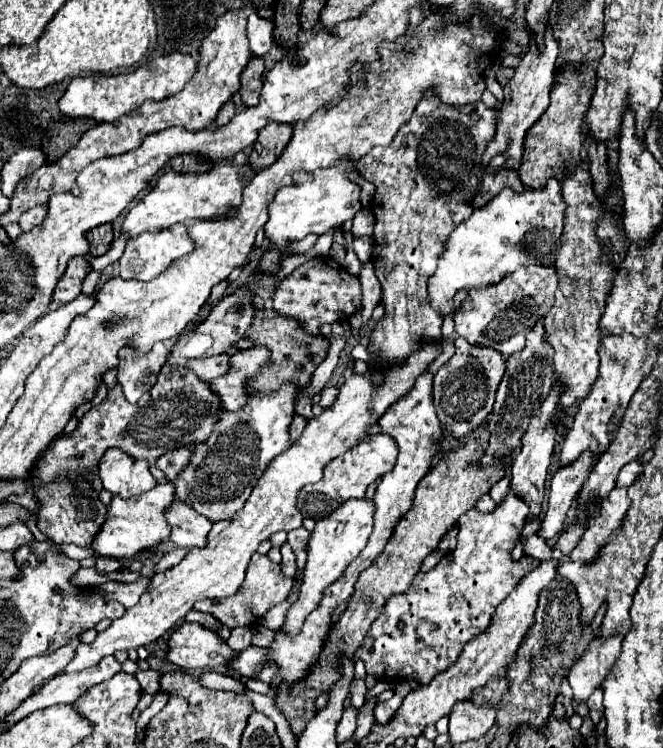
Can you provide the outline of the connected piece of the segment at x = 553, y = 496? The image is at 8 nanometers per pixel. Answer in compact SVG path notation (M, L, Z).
M585 451L577 461L573 461L569 467L563 467L555 473L551 481L551 493L547 503L547 513L543 517L543 523L537 531L539 537L551 539L557 537L563 531L567 511L573 503L573 499L579 495L587 475L593 469L593 455Z

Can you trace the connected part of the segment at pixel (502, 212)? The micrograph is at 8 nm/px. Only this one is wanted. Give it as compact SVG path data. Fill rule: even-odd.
M549 179L547 187L541 191L527 189L521 195L501 191L485 207L461 221L449 235L445 249L439 255L437 269L427 281L429 305L445 317L455 311L453 297L459 291L495 285L521 265L553 265L561 247L565 209L557 179Z

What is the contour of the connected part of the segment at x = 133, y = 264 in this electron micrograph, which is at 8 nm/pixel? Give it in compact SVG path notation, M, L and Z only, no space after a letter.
M177 223L169 229L161 229L159 233L141 233L127 241L125 253L121 257L121 277L123 279L139 279L139 281L151 281L157 275L161 275L175 259L187 255L193 250L187 227L183 223Z

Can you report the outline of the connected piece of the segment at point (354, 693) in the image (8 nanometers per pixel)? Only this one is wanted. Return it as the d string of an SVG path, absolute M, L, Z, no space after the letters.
M355 661L355 675L351 681L351 705L355 709L361 709L365 703L367 687L365 687L365 665L361 661Z

